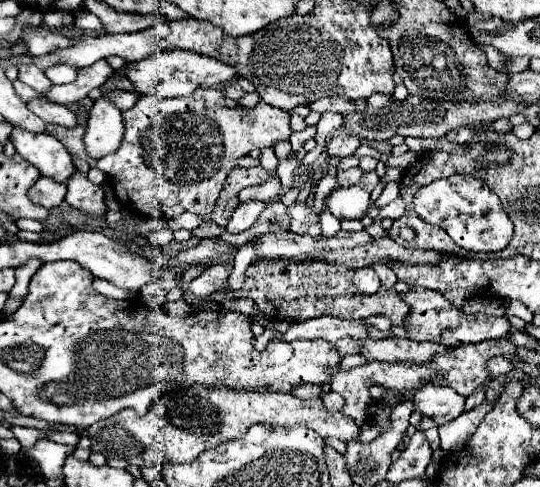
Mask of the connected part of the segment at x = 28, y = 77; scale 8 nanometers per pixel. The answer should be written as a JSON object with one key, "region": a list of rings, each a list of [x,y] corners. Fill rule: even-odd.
{"region":[[[29,62],[29,64],[19,64],[19,80],[31,88],[35,88],[37,92],[45,92],[51,82],[47,80],[47,76],[37,68],[35,62]]]}

